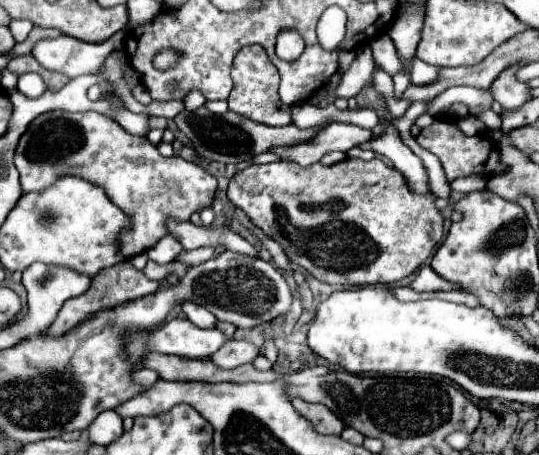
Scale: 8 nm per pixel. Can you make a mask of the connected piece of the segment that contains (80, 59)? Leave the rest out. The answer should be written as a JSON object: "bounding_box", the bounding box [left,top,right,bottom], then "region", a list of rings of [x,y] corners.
{"bounding_box":[35,35,121,77],"region":[[[69,35],[57,39],[43,39],[35,45],[35,59],[49,71],[65,73],[67,77],[95,75],[101,71],[107,55],[121,47],[121,35],[113,35],[103,43],[87,43]]]}

